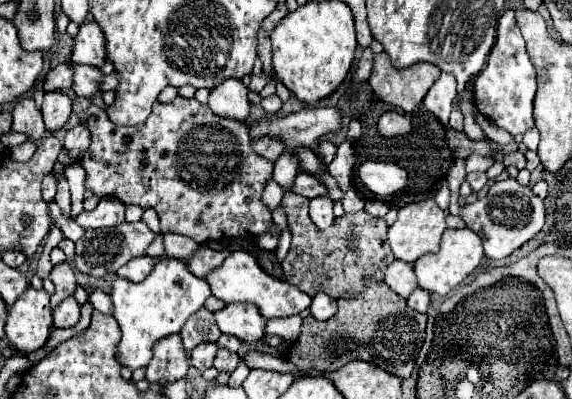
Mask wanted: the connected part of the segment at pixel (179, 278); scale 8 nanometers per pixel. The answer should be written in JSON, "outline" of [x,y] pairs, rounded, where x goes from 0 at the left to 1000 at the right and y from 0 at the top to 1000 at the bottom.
{"outline":[[[285,649],[271,664],[264,689],[247,709],[226,709],[219,699],[201,699],[194,719],[194,764],[198,764],[198,799],[208,810],[212,855],[201,875],[201,890],[215,920],[229,930],[243,920],[257,920],[264,905],[264,875],[271,855],[313,835],[320,810],[344,784],[358,749],[369,739],[362,704],[341,694],[323,654],[316,649]]]}

